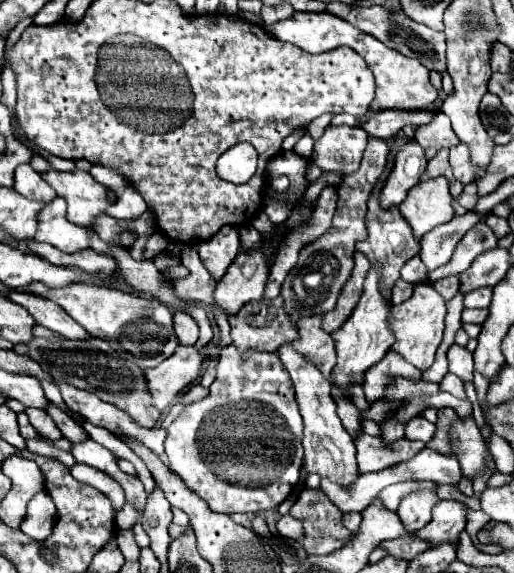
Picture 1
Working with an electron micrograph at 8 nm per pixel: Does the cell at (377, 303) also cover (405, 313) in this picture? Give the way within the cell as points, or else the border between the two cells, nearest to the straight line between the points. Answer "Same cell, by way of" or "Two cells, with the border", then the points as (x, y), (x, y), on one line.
Two cells, with the border (391, 348), (392, 344), (395, 342), (393, 330), (389, 325), (389, 317), (391, 316), (392, 306)

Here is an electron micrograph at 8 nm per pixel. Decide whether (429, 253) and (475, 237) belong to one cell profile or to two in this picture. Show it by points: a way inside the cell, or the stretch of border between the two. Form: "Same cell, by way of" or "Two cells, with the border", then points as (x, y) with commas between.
Two cells, with the border (428, 272), (433, 272), (434, 270), (437, 270), (439, 267), (447, 264), (451, 260), (458, 243), (461, 241), (464, 235), (477, 223), (484, 221)

